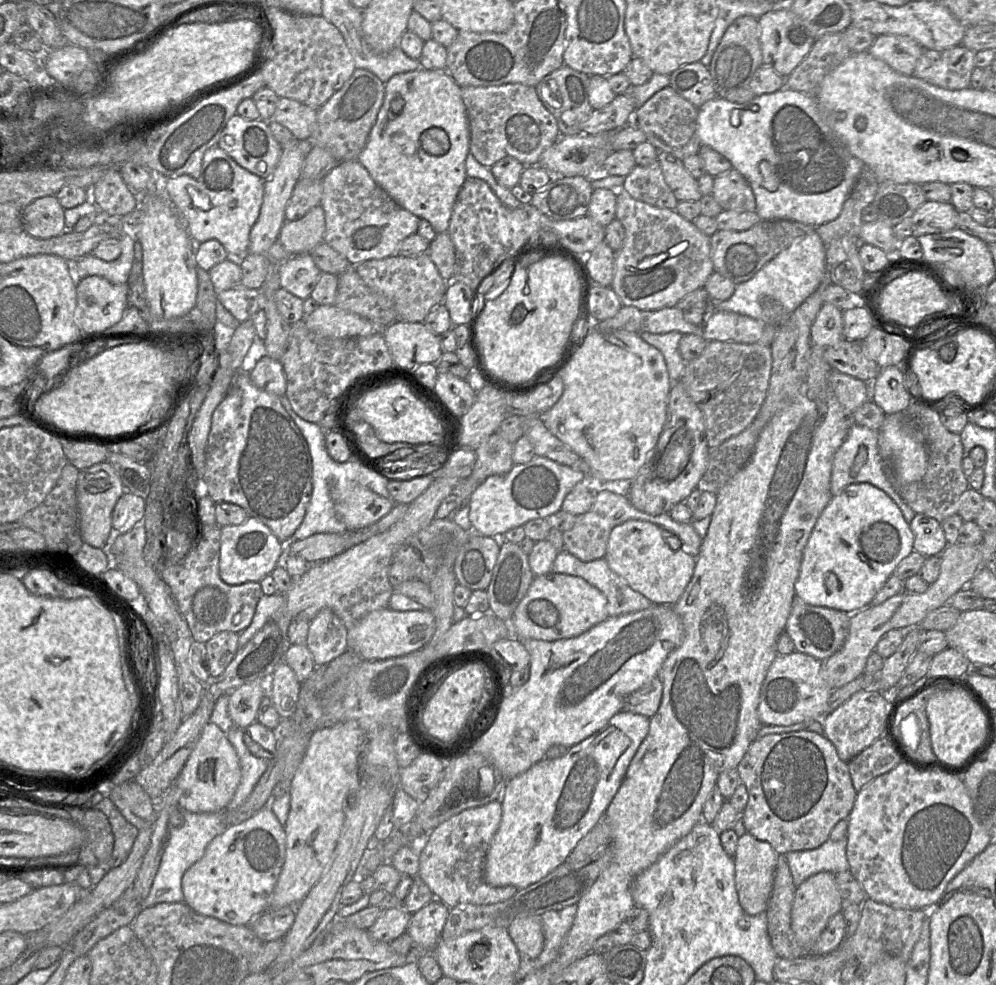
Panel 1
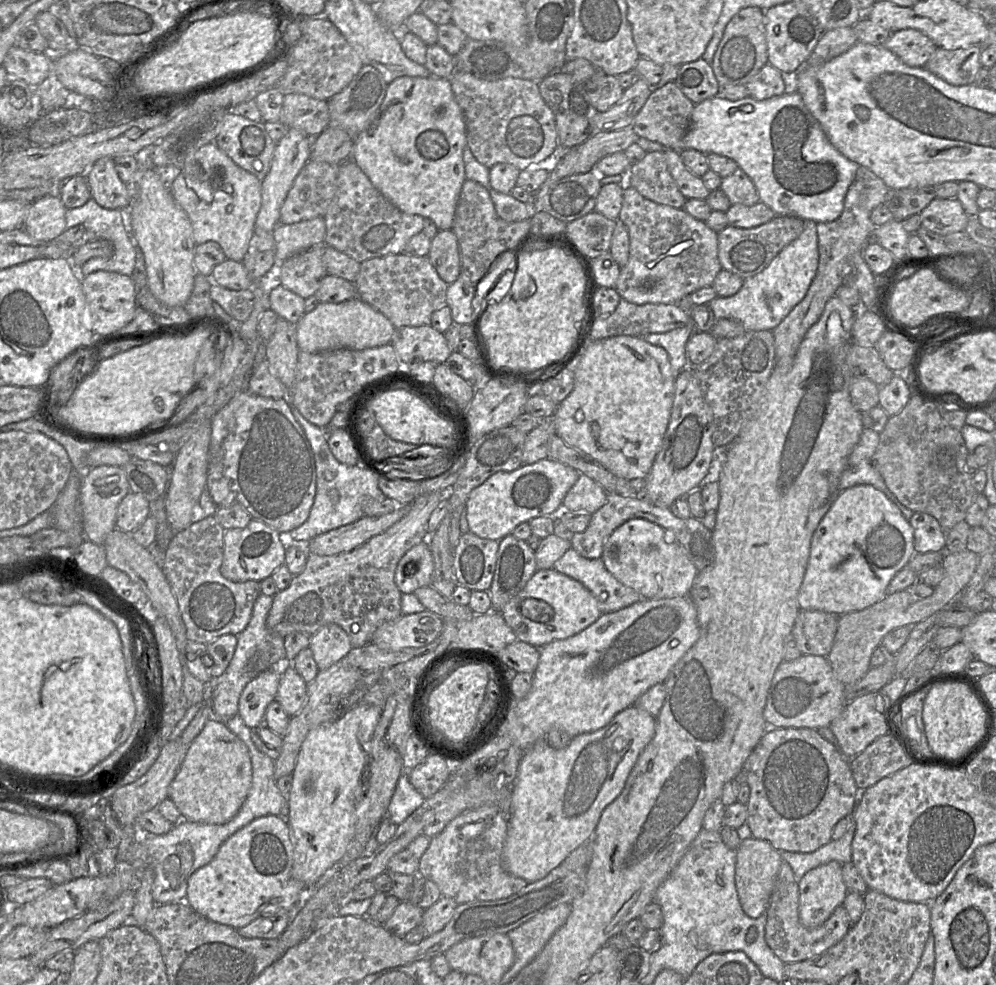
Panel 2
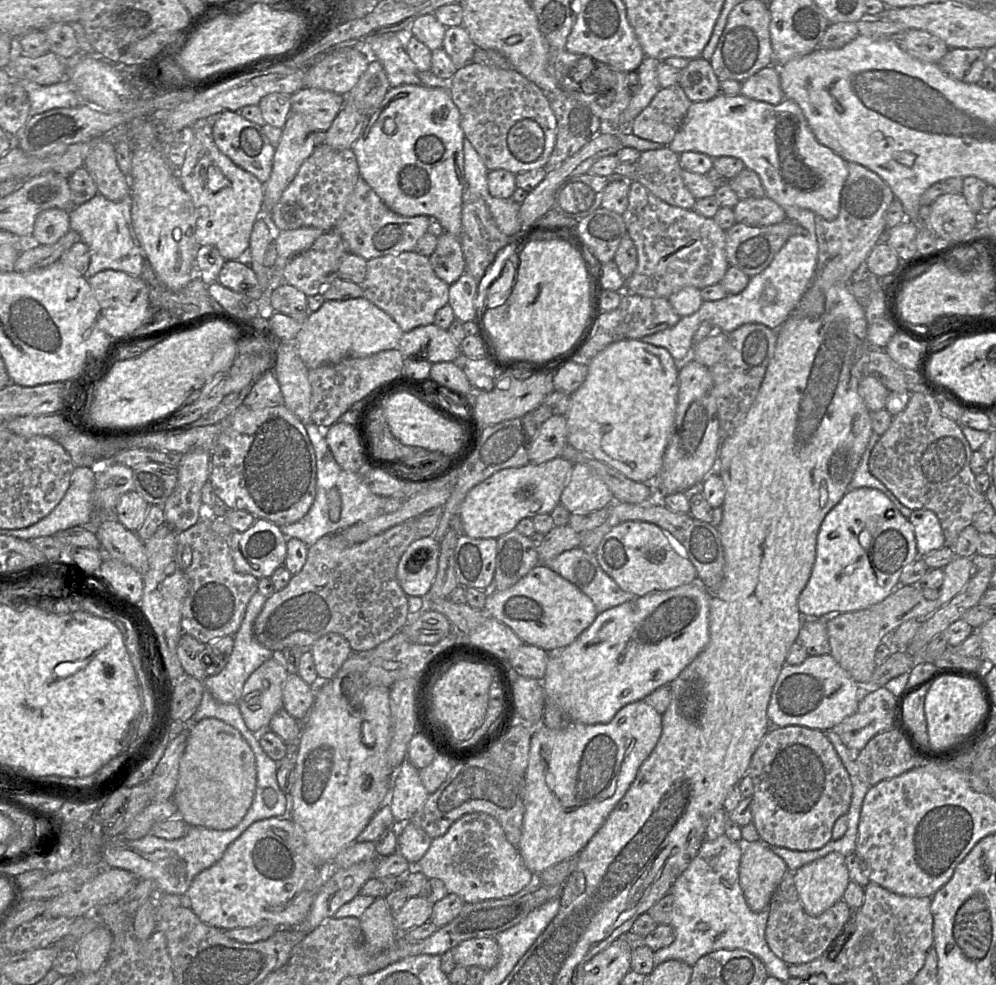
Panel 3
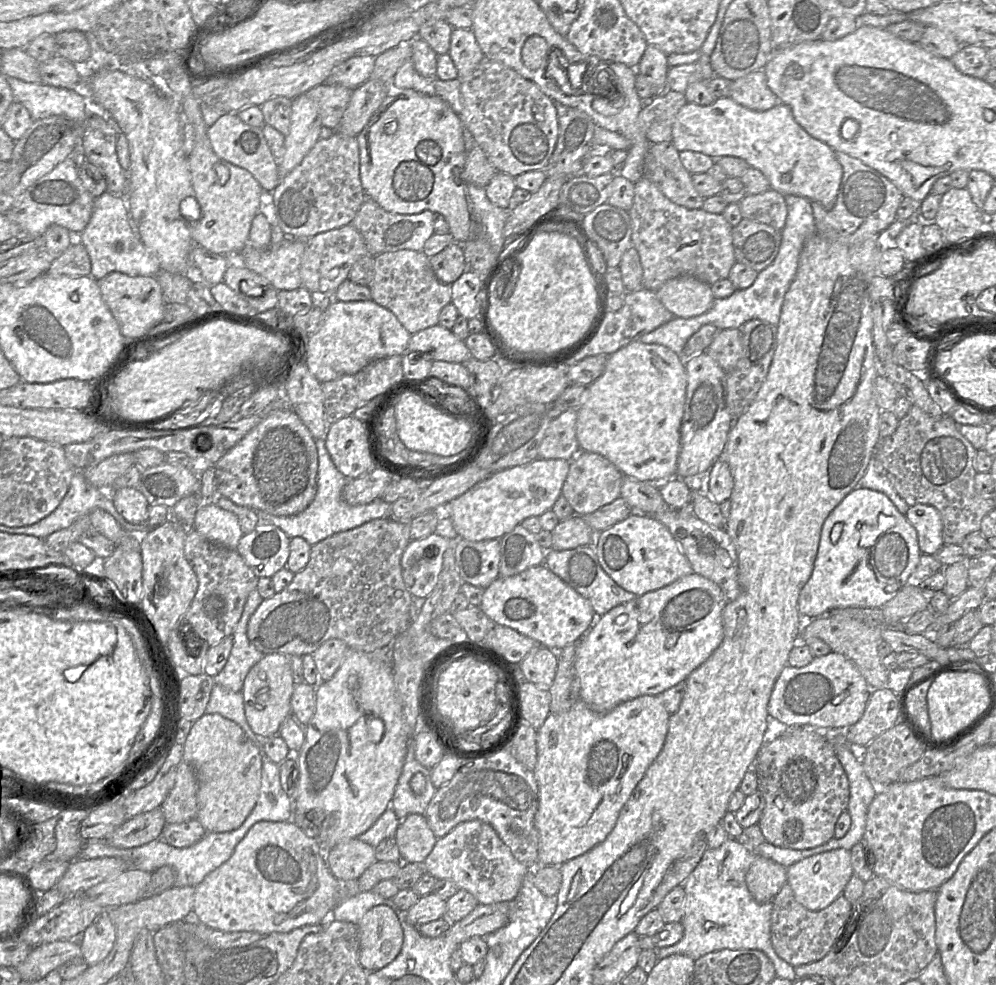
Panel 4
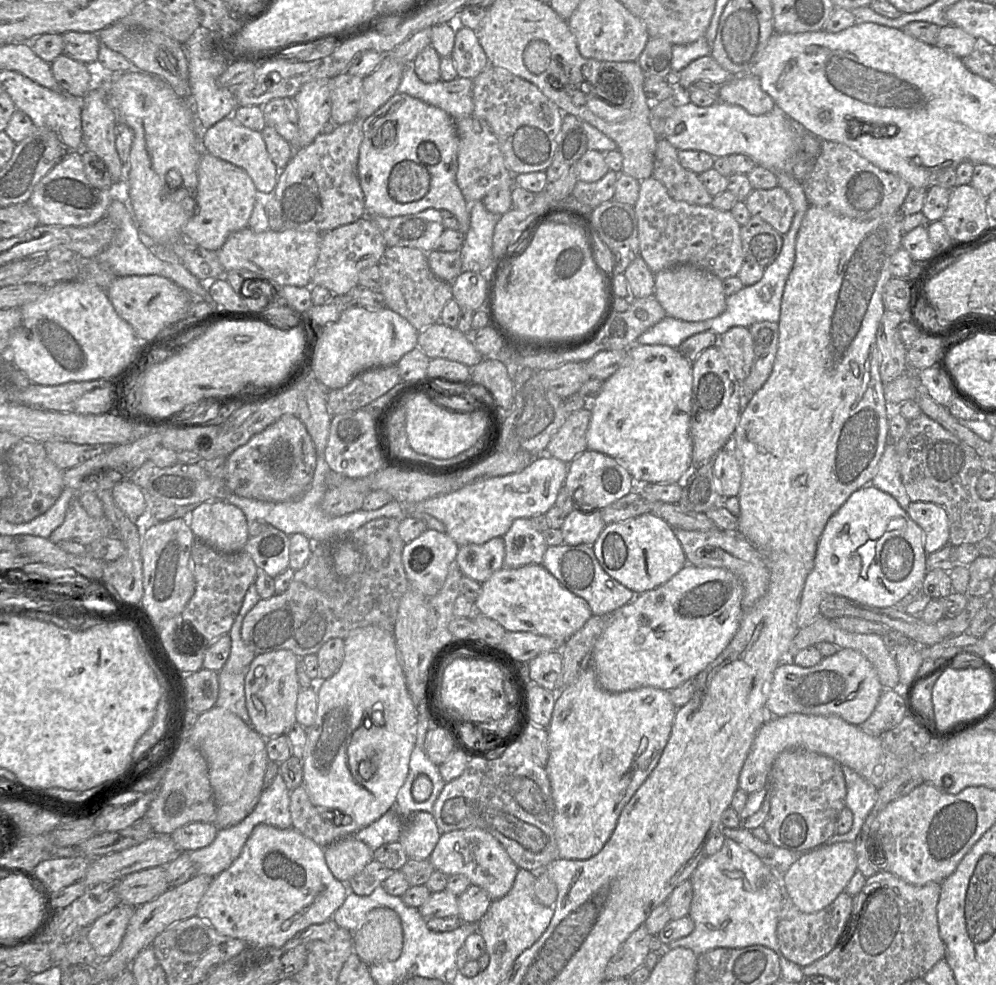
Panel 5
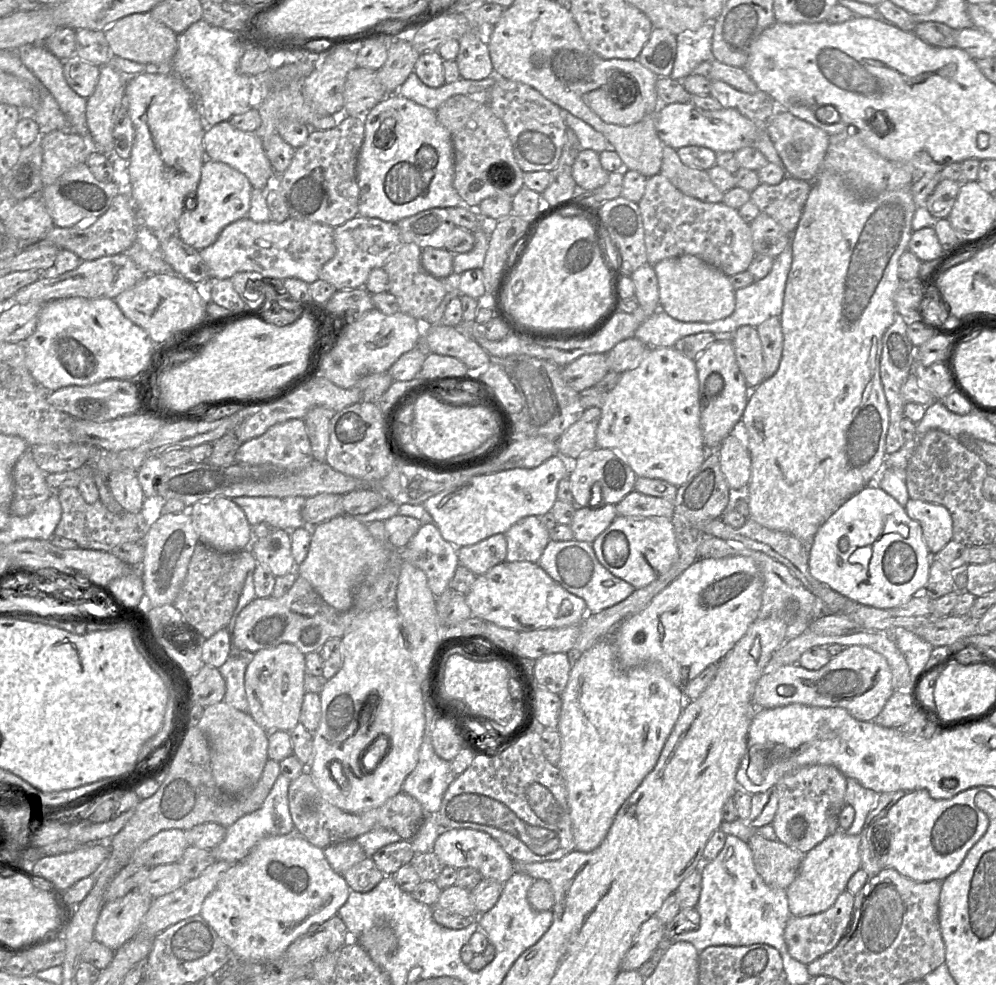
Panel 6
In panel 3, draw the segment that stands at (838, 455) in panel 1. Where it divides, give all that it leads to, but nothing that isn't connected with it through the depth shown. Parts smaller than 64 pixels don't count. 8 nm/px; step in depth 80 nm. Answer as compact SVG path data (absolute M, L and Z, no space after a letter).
M873 431L868 446L859 463L859 466L857 467L853 478L849 484L849 490L861 487L878 489L884 495L886 495L889 500L891 500L891 502L898 508L898 510L903 516L909 519L912 510L900 503L900 501L885 487L885 485L881 483L877 478L875 478L869 471L870 454L872 452L873 447L877 443L879 437L880 436L874 433Z

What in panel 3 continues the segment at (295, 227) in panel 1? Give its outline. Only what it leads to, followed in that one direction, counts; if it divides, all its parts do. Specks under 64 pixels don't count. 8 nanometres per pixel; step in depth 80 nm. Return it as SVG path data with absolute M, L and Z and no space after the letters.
M302 227L295 230L274 230L277 255L291 259L297 254L309 249L323 231L314 227Z

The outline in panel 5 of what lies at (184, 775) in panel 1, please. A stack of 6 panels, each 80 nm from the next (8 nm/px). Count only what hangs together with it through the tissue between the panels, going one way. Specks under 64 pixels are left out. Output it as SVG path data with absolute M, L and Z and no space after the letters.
M217 706L199 714L192 730L185 733L185 737L190 739L207 761L210 785L216 803L214 824L218 829L223 829L240 823L254 809L263 791L263 779L269 762L264 738L239 716Z

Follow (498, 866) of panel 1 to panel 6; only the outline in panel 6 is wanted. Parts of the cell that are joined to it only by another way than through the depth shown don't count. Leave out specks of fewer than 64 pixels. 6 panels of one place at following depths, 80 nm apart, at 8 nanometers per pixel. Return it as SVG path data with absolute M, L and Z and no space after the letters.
M613 633L601 639L581 655L573 658L569 679L564 691L560 694L562 707L557 726L561 738L561 753L557 768L559 769L567 789L567 801L572 821L575 850L590 852L596 849L605 839L615 815L626 799L638 788L643 779L655 767L664 744L669 737L686 704L683 689L673 684L661 671L657 664L645 664L634 668L623 668L615 654Z

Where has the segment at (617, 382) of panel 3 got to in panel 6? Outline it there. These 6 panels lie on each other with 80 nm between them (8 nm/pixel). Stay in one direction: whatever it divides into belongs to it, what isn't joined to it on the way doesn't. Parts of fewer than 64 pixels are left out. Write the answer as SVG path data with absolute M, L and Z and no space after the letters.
M674 347L649 348L639 366L623 372L616 386L608 392L601 406L601 418L596 430L596 446L598 448L613 449L620 453L637 477L661 479L675 485L677 488L684 484L689 475L701 466L708 454L700 424L699 380L695 360L682 355Z

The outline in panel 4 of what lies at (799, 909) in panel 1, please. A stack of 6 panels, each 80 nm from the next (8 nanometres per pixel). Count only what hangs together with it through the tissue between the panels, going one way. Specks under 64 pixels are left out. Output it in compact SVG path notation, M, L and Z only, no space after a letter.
M837 848L792 864L787 868L786 882L791 886L798 903L810 911L820 911L843 893L853 874L850 850Z

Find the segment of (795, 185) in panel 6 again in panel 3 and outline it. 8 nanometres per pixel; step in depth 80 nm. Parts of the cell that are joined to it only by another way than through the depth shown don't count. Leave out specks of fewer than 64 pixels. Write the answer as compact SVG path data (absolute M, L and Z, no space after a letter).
M768 197L739 200L733 208L737 223L749 226L768 226L786 219L785 209Z

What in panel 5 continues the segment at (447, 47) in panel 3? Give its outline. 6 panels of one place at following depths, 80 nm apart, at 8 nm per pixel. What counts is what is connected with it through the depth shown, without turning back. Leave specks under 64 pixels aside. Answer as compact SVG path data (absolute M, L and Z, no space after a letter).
M467 27L458 28L451 57L460 78L474 79L489 66L477 32Z

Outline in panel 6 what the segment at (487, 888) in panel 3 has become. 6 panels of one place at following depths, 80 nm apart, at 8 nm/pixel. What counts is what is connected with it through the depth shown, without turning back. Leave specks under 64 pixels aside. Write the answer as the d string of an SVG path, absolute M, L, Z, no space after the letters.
M442 829L435 841L433 852L444 866L478 870L484 879L490 878L505 884L514 874L514 861L489 834L474 829Z

